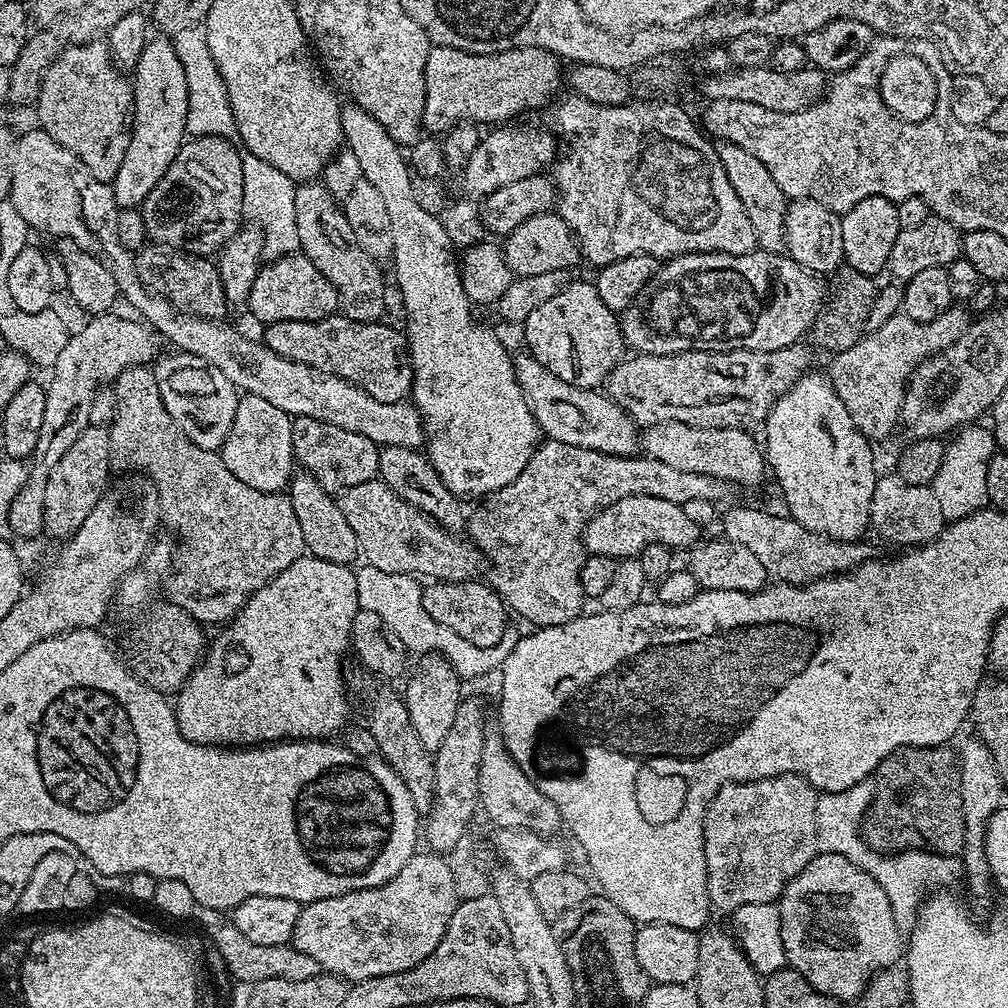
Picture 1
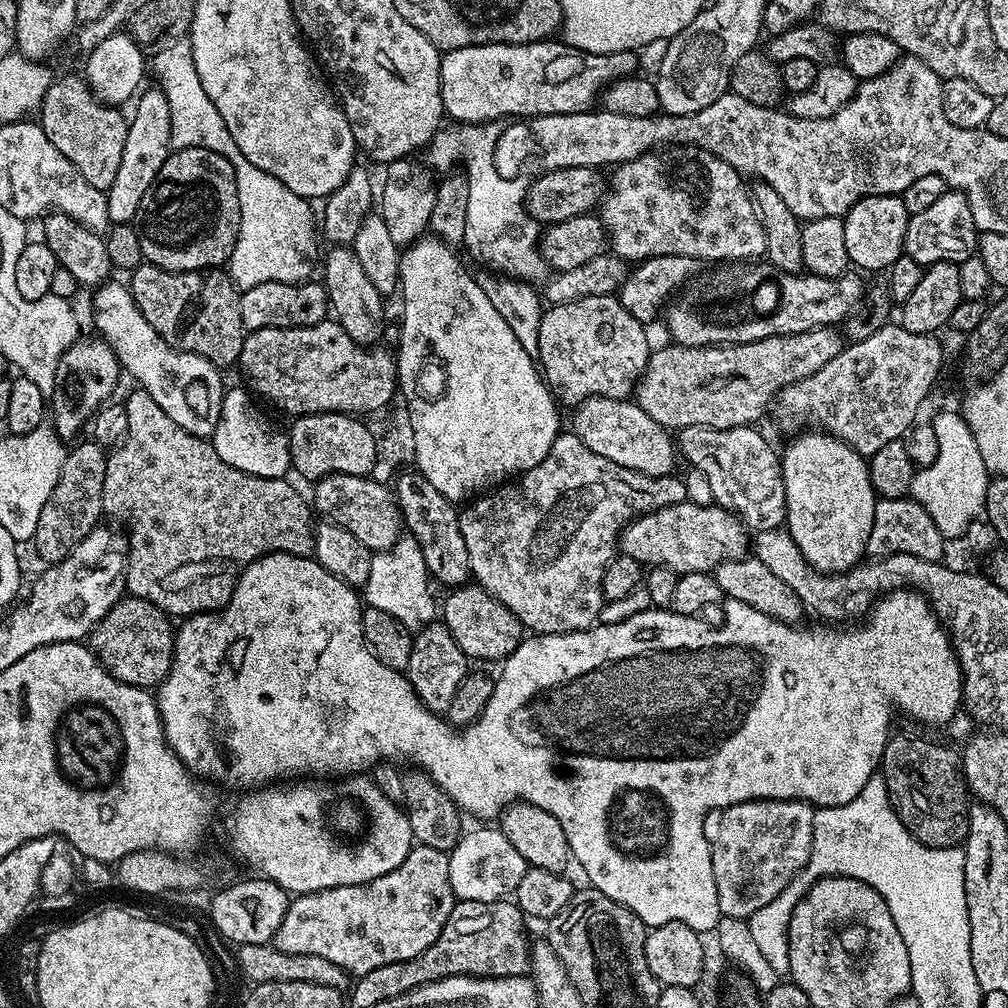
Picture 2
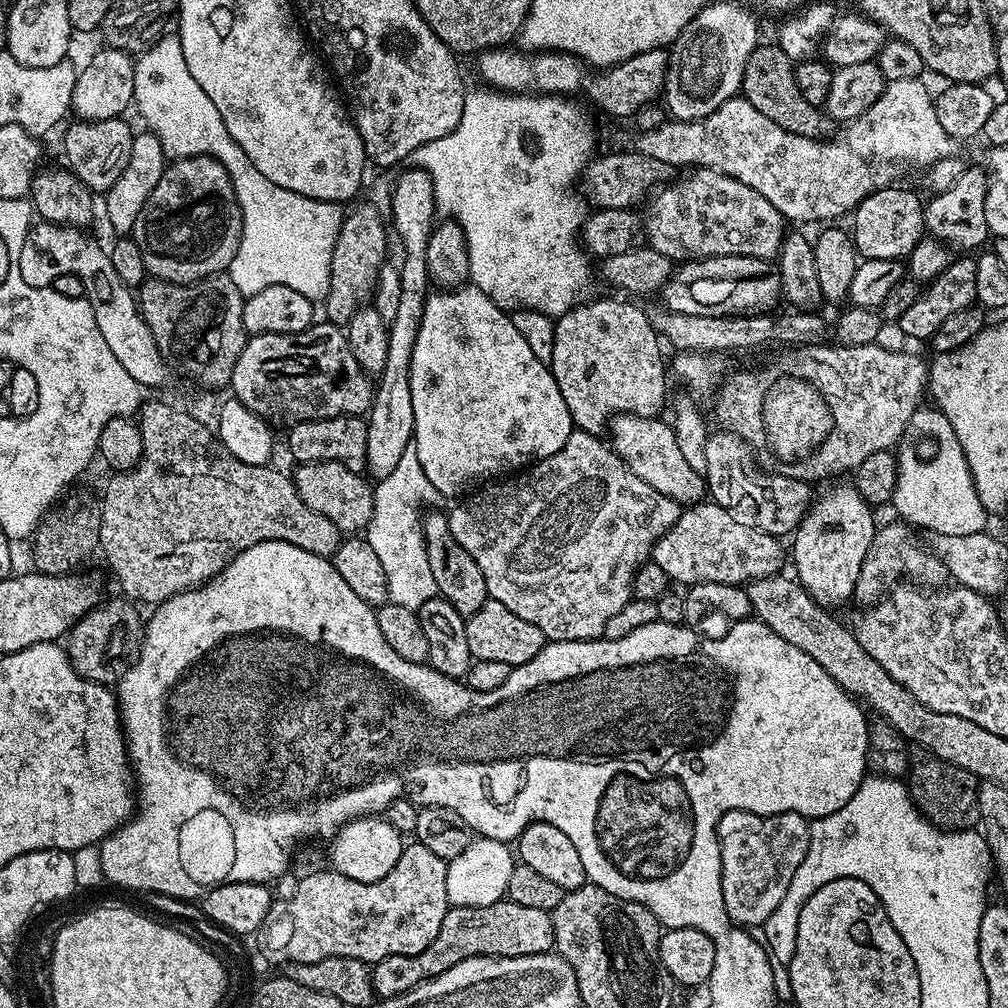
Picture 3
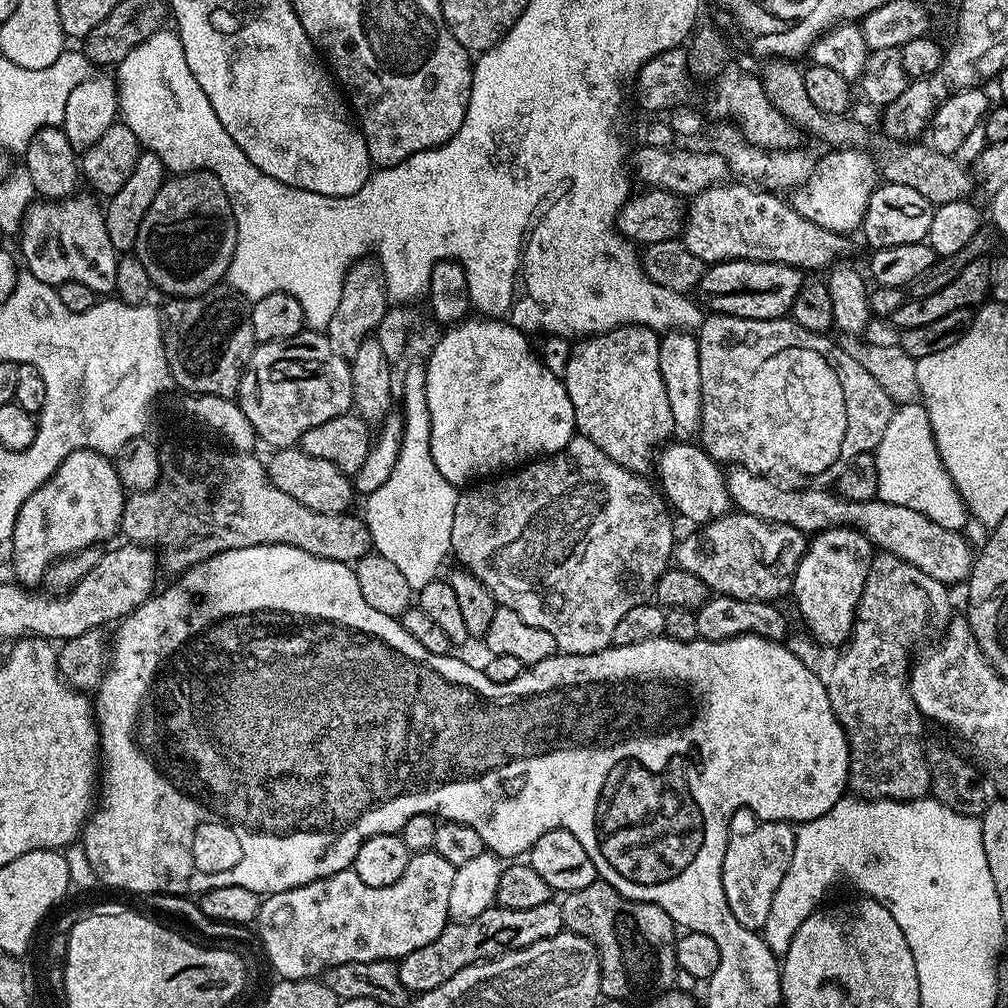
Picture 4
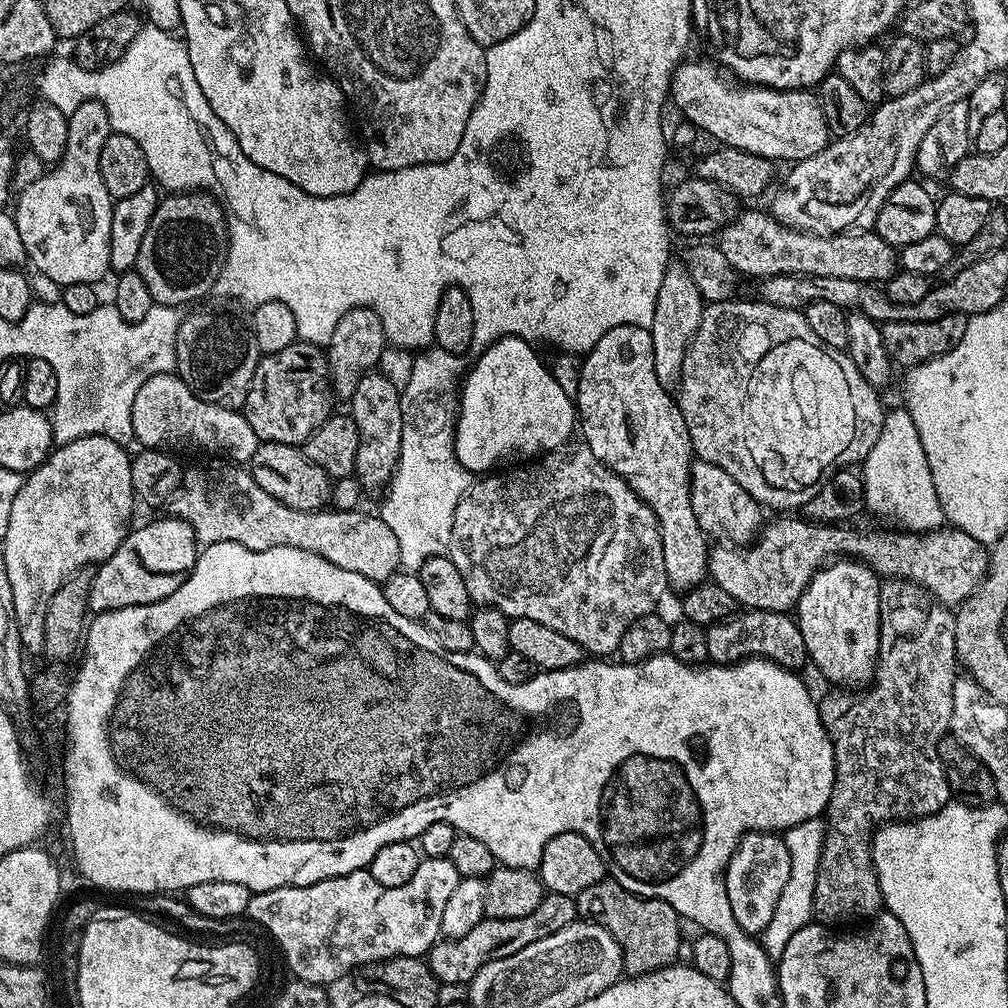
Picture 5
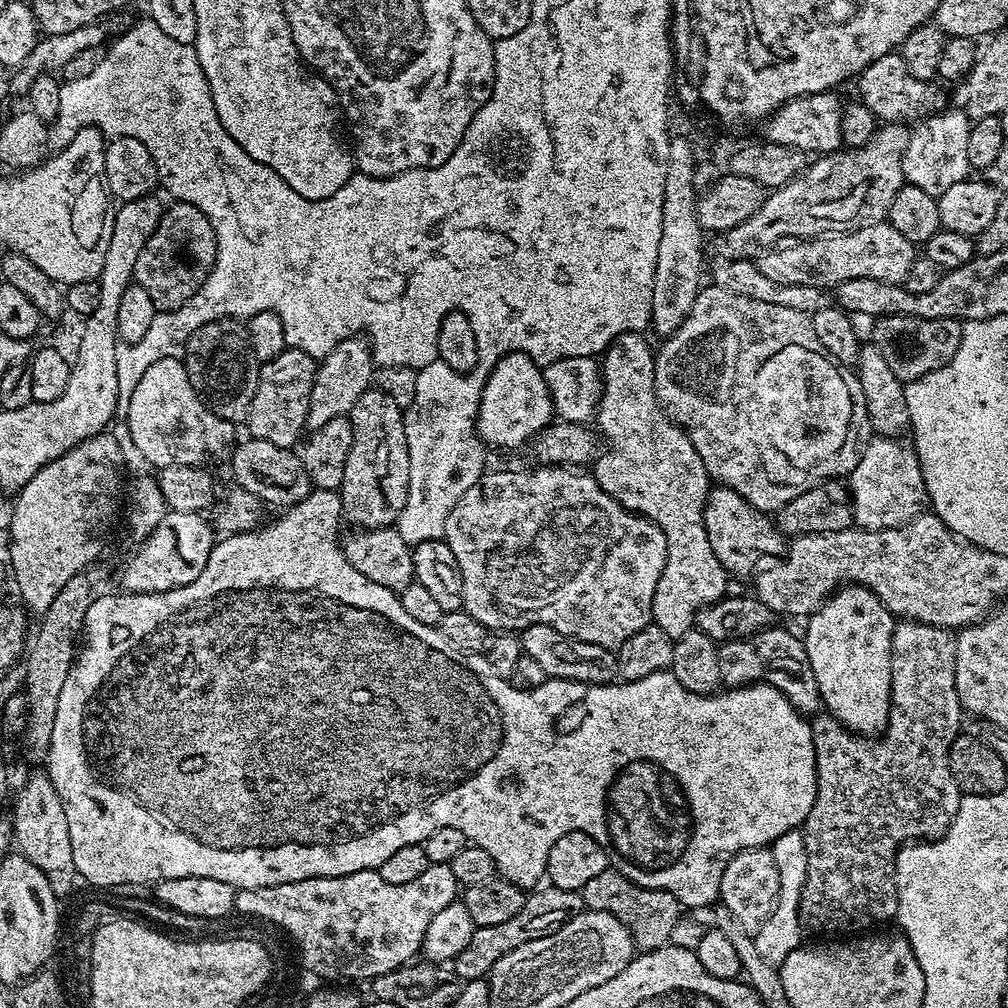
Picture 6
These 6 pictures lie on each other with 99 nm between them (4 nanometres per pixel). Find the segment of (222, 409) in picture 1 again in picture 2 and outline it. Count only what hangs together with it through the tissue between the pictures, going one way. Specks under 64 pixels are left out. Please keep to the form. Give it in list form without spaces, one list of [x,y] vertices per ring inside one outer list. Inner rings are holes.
[[[116,278],[109,279],[95,289],[93,296],[96,296],[92,300],[93,306],[96,307],[96,328],[101,332],[97,333],[112,348],[121,369],[127,375],[129,372],[137,380],[135,383],[144,388],[146,394],[150,394],[150,398],[154,398],[154,402],[158,402],[158,406],[162,406],[162,410],[166,410],[166,414],[170,414],[170,418],[174,418],[174,422],[182,426],[182,430],[195,436],[211,437],[212,431],[218,426],[218,418],[222,414],[222,398],[226,391],[226,383],[224,384],[223,378],[220,377],[223,376],[221,369],[198,354],[170,347],[157,334],[154,326],[146,322],[146,318],[134,302],[131,287],[127,283],[119,284]]]

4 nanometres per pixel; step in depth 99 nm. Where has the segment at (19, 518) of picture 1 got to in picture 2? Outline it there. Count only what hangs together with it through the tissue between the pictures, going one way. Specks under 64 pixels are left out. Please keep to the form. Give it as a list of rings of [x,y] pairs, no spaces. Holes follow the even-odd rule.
[[[82,338],[72,344],[59,359],[55,370],[50,416],[54,418],[53,431],[63,440],[70,440],[83,425],[85,427],[89,423],[93,414],[111,399],[109,396],[122,377],[122,369],[112,348],[103,339],[95,339]]]

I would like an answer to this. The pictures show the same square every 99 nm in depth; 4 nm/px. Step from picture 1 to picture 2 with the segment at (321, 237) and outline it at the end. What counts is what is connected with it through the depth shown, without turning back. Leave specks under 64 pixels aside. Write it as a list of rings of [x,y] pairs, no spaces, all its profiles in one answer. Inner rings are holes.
[[[332,246],[328,248],[328,257],[324,260],[324,277],[322,283],[328,292],[328,302],[331,315],[336,323],[354,338],[354,342],[365,346],[372,346],[384,332],[384,304],[385,297],[374,290],[374,282],[370,282],[370,274],[362,270],[362,262],[352,253],[351,247]]]

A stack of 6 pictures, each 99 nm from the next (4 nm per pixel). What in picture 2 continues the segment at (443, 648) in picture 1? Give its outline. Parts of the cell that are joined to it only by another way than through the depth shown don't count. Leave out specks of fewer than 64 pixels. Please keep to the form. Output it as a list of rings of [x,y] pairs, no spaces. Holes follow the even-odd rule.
[[[410,534],[401,535],[394,547],[386,552],[377,552],[370,562],[370,578],[362,586],[362,600],[367,607],[386,610],[403,628],[419,630],[433,623],[438,616],[438,600],[432,597],[433,581],[428,574],[428,567],[422,558],[422,550],[418,542]]]

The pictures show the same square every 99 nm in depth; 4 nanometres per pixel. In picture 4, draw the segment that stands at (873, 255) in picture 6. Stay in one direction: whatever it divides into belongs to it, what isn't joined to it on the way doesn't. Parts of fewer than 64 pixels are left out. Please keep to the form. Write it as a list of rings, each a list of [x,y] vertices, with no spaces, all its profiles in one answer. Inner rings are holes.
[[[725,182],[691,197],[686,208],[682,243],[690,254],[711,266],[721,260],[757,260],[789,264],[801,270],[827,269],[844,252],[845,237],[798,214],[787,199],[748,182]]]

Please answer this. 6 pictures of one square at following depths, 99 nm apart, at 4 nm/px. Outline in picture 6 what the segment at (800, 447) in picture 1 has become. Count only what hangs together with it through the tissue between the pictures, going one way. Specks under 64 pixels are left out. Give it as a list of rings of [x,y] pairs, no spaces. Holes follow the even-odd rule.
[[[850,584],[836,589],[811,616],[807,617],[806,624],[808,624],[808,629],[802,632],[802,639],[806,646],[806,654],[810,654],[810,667],[814,669],[814,678],[818,682],[820,699],[827,715],[833,716],[842,727],[858,736],[875,738],[881,735],[884,727],[888,725],[888,714],[892,709],[892,635],[897,626],[892,611],[870,589],[863,588],[861,584]]]

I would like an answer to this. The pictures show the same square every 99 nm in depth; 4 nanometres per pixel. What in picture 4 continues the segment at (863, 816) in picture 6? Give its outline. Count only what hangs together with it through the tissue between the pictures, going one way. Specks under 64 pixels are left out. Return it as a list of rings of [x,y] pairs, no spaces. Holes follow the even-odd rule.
[[[880,552],[873,555],[872,565],[866,574],[866,586],[862,590],[862,598],[856,607],[856,621],[852,624],[852,635],[847,641],[844,653],[836,660],[836,665],[829,670],[826,675],[826,687],[828,697],[830,698],[830,706],[834,710],[836,720],[842,727],[848,739],[848,753],[850,754],[850,762],[848,763],[848,788],[855,795],[866,800],[922,800],[925,799],[932,791],[932,775],[928,769],[928,758],[926,755],[926,740],[924,736],[925,717],[921,716],[919,709],[916,708],[915,701],[912,700],[911,694],[908,692],[910,659],[908,655],[912,652],[912,647],[919,642],[927,630],[928,624],[937,630],[947,628],[949,620],[953,619],[952,604],[948,601],[949,585],[938,582],[934,578],[930,578],[930,574],[926,574],[922,570],[918,570],[918,566],[914,566],[910,562],[906,562],[897,556],[891,556],[888,552]]]

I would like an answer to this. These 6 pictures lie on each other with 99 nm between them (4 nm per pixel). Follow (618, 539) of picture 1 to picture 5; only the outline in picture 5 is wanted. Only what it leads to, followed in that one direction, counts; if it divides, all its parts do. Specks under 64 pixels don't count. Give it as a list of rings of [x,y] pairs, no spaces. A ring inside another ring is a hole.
[[[799,518],[800,520],[772,520],[761,527],[758,535],[747,545],[744,546],[716,546],[713,547],[708,554],[708,576],[711,583],[722,586],[722,590],[726,590],[726,594],[730,594],[730,598],[734,598],[737,605],[743,606],[745,609],[751,610],[761,608],[762,610],[770,610],[771,612],[788,612],[795,609],[796,603],[800,601],[800,595],[803,594],[806,586],[810,582],[810,578],[815,572],[824,567],[833,558],[851,558],[860,561],[862,564],[876,571],[877,576],[881,578],[891,578],[894,580],[912,580],[918,586],[922,586],[933,596],[938,603],[945,606],[959,606],[964,603],[966,598],[970,598],[970,594],[984,580],[984,576],[988,573],[989,549],[985,545],[979,544],[974,538],[970,538],[970,534],[966,534],[962,530],[951,526],[943,528],[935,528],[932,532],[914,532],[909,534],[907,531],[897,531],[898,534],[890,534],[888,532],[859,532],[856,528],[848,528],[852,526],[839,526],[837,524],[821,524],[813,522],[807,518]]]

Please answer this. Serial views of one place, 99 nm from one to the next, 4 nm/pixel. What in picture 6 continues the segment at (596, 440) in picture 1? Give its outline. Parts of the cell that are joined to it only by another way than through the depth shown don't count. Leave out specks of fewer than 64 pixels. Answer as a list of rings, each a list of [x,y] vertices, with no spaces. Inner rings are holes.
[[[723,486],[713,487],[708,493],[704,507],[704,525],[706,538],[710,538],[710,550],[714,550],[718,562],[722,562],[725,570],[738,567],[744,560],[744,552],[779,558],[786,551],[785,537],[778,531],[773,517],[750,506],[742,494]]]

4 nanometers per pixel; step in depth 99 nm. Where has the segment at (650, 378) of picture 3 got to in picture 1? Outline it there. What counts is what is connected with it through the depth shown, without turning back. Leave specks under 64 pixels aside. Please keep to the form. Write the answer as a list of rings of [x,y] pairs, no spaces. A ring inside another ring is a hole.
[[[589,281],[569,282],[561,292],[542,302],[542,306],[530,310],[522,331],[530,355],[542,362],[550,374],[575,388],[599,389],[626,356],[620,317],[598,298],[595,283]]]

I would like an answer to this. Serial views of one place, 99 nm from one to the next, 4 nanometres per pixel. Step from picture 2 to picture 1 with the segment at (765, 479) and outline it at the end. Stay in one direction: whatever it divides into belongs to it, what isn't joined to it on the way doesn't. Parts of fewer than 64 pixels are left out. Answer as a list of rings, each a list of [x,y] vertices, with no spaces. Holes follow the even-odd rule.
[[[666,422],[645,427],[642,432],[642,452],[658,462],[666,462],[666,466],[674,466],[674,470],[690,470],[690,474],[702,474],[710,478],[724,480],[730,486],[741,484],[744,488],[752,488],[760,484],[766,476],[766,456],[761,445],[752,437],[751,431],[742,428],[703,428],[690,426],[686,422]]]

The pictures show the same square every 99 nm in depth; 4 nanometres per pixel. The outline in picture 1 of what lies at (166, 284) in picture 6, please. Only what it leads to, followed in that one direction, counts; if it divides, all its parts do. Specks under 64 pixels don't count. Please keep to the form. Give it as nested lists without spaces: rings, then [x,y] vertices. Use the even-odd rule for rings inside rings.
[[[197,136],[180,147],[170,170],[158,178],[158,186],[139,207],[149,241],[168,250],[208,258],[240,231],[240,216],[245,215],[242,158],[241,149],[232,142],[223,136]]]

